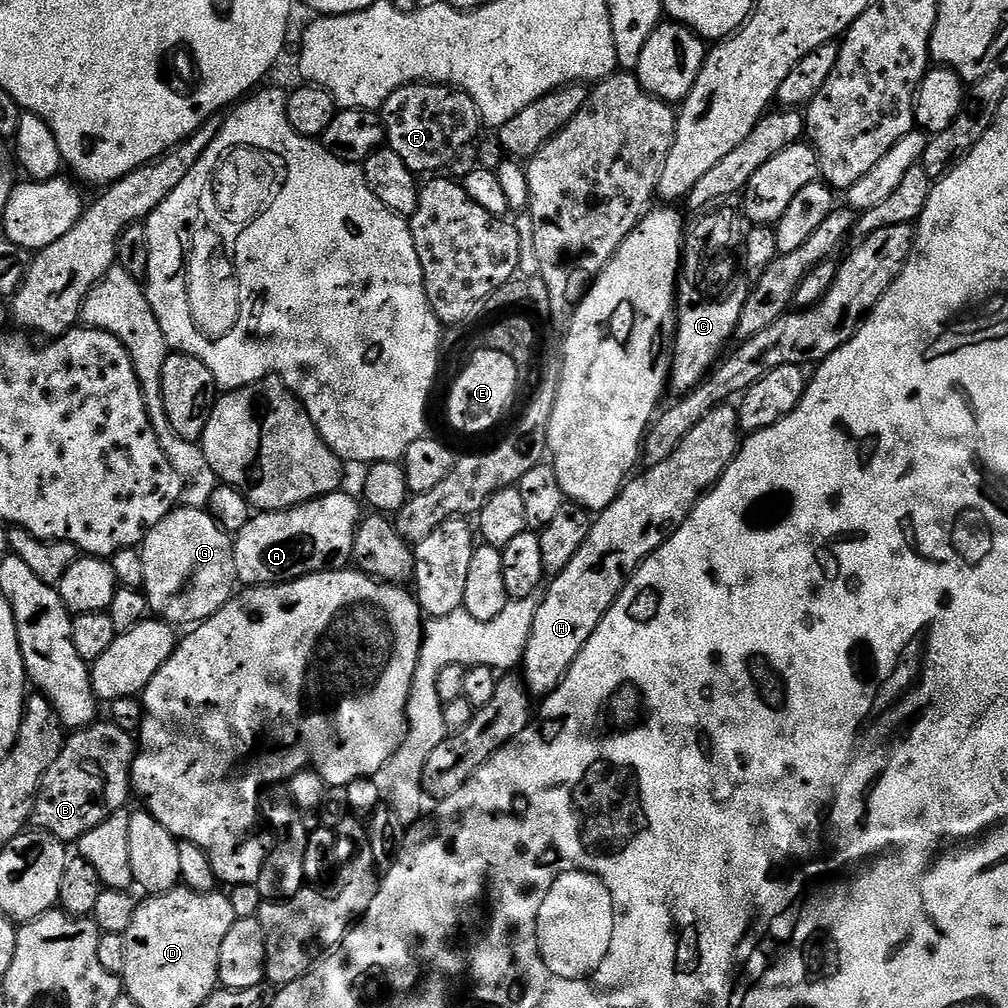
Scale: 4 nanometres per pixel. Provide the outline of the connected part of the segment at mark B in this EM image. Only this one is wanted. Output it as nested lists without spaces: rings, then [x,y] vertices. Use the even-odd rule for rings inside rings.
[[[97,722],[88,728],[73,731],[64,741],[64,749],[54,758],[54,762],[46,770],[46,774],[40,783],[40,790],[36,793],[36,804],[32,807],[31,823],[39,831],[48,832],[61,842],[78,842],[82,834],[94,830],[110,814],[121,811],[124,803],[130,796],[130,773],[132,761],[136,759],[138,751],[137,741],[133,733],[126,730],[118,730],[110,722]]]

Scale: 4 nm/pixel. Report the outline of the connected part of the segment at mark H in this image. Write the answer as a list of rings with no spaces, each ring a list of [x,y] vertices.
[[[725,402],[706,414],[706,418],[702,418],[702,422],[698,422],[698,426],[686,434],[684,441],[676,447],[674,454],[670,454],[670,458],[666,458],[666,462],[658,462],[658,466],[641,471],[641,476],[633,475],[621,488],[616,500],[610,502],[610,506],[606,506],[593,519],[590,534],[586,542],[582,542],[582,550],[578,550],[574,562],[570,562],[566,570],[554,577],[552,585],[547,585],[548,593],[546,588],[540,597],[538,614],[534,614],[534,626],[530,626],[530,642],[526,642],[522,661],[524,687],[533,697],[548,696],[564,681],[565,674],[578,658],[582,646],[590,642],[590,634],[594,634],[598,622],[602,622],[610,606],[618,599],[626,581],[635,574],[649,554],[657,552],[663,546],[670,529],[680,525],[692,513],[700,497],[719,482],[722,473],[728,469],[728,463],[740,451],[741,443],[740,413],[731,403]]]

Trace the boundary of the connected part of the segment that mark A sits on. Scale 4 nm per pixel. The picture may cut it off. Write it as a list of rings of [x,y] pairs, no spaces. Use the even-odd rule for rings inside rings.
[[[337,490],[296,508],[253,515],[250,523],[234,536],[232,553],[237,581],[247,586],[285,584],[325,569],[349,567],[356,527],[362,519],[362,504],[357,497],[356,500],[344,490]]]

